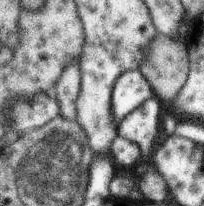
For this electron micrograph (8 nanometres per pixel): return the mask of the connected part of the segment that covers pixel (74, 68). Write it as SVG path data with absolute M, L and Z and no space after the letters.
M74 60L66 66L54 89L54 97L58 100L60 115L66 120L77 120L77 103L82 86L81 60Z

